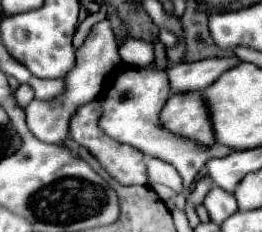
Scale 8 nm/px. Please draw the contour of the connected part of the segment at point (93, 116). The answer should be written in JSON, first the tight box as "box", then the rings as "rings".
{"box":[69,100,149,184],"rings":[[[99,100],[87,102],[83,106],[79,106],[79,110],[75,110],[75,114],[71,116],[69,122],[69,136],[91,150],[91,154],[95,154],[95,158],[103,164],[103,168],[121,184],[149,184],[147,180],[147,172],[145,172],[145,154],[139,152],[133,146],[127,144],[119,144],[117,140],[109,138],[101,128],[99,128],[99,118],[101,118],[101,106]]]}

